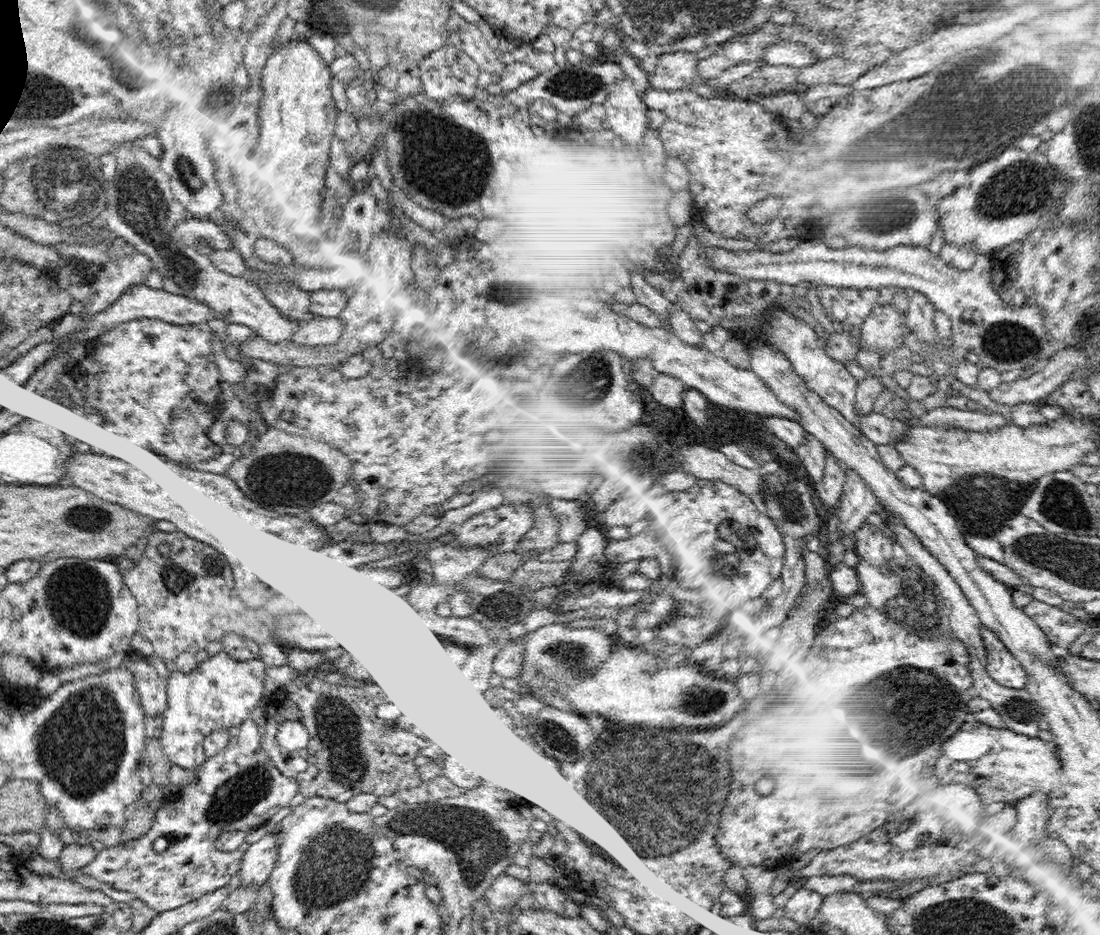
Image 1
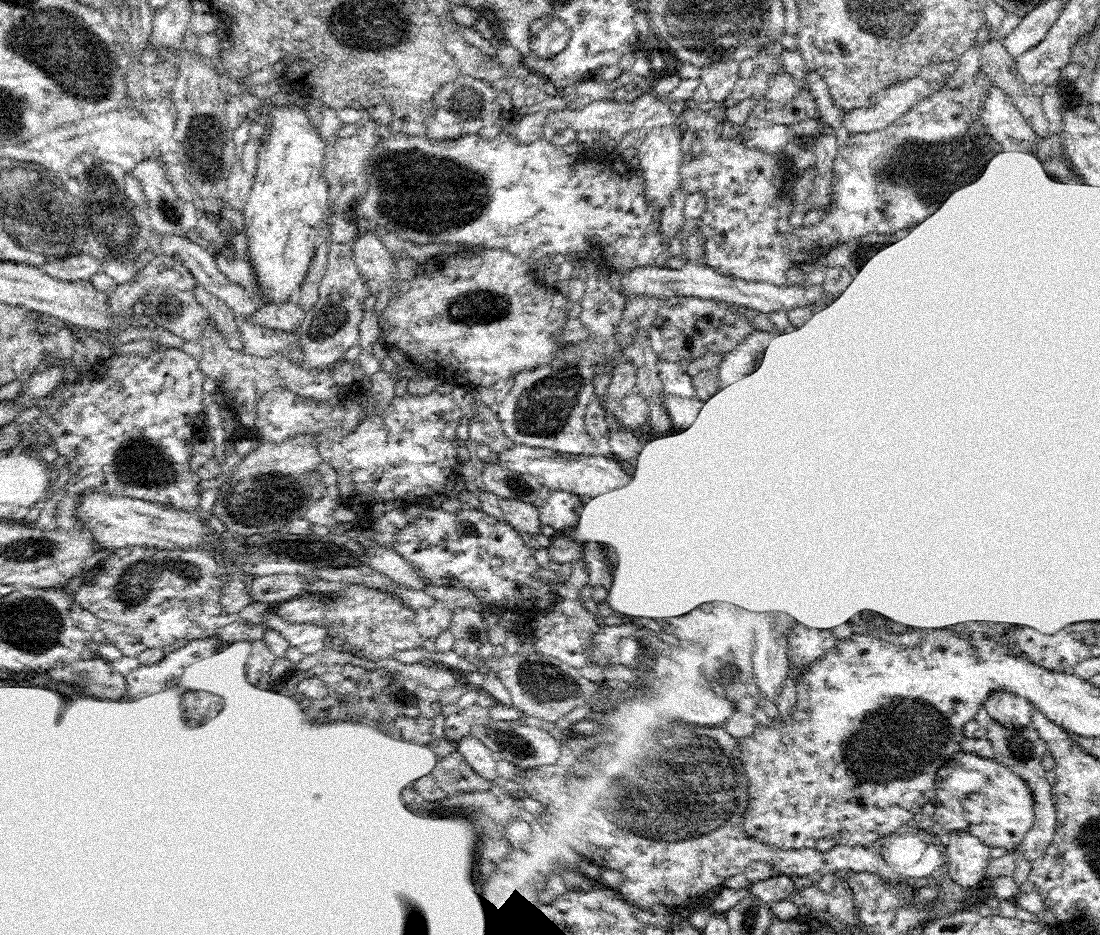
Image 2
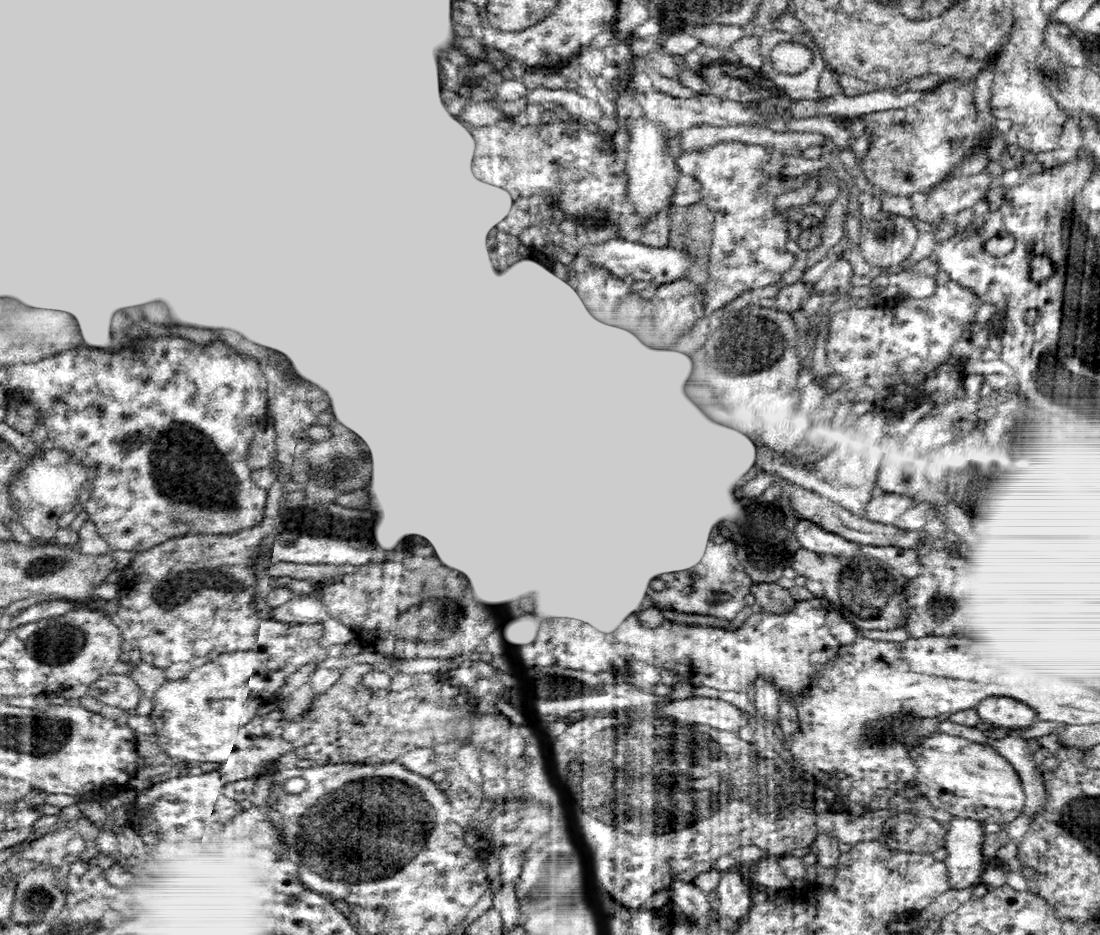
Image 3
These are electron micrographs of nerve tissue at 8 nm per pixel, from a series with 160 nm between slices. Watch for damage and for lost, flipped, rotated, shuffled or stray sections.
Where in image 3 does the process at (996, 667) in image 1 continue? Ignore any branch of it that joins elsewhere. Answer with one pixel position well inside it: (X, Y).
(1002, 712)

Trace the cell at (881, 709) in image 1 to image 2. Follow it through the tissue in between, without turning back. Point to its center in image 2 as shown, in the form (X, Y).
(873, 723)

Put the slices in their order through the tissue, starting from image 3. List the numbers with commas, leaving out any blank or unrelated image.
3, 2, 1

